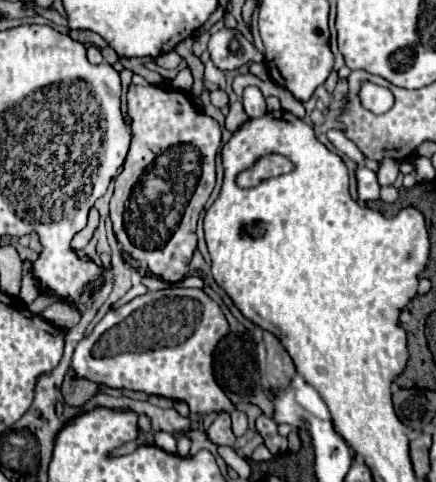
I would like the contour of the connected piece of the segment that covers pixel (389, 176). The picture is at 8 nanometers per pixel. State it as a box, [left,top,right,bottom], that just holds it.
[378,158,398,186]

